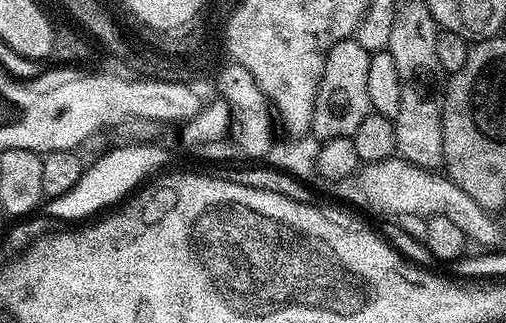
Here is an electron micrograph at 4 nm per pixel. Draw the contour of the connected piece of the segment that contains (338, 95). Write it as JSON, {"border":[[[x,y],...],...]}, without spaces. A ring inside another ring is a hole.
{"border":[[[357,38],[341,40],[328,50],[322,81],[316,94],[310,132],[325,142],[332,138],[353,137],[356,126],[372,111],[368,98],[368,66],[372,53],[360,46]]]}

